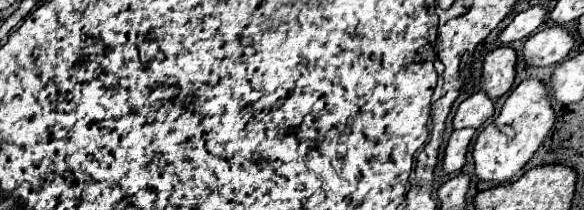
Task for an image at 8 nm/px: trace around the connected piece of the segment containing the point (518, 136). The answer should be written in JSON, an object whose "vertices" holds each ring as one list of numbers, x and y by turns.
{"vertices":[[526,79,522,81,504,101,500,115,494,119,494,123,486,125,480,135,476,137,472,157,474,157,474,175,480,181,492,181,492,183,504,183,512,175,516,175,534,155,534,151,540,147,544,137,554,125,554,111,548,101,548,91,544,83,538,79]]}

